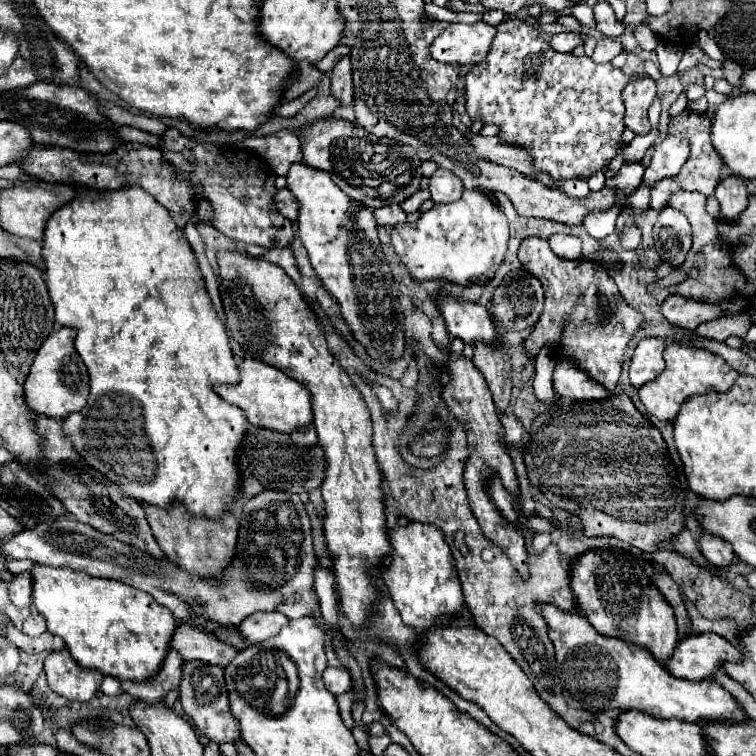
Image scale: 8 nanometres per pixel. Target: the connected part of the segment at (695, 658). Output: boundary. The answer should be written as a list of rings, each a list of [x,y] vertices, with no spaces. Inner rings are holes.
[[[717,633],[689,635],[675,647],[673,659],[663,665],[671,675],[687,681],[711,679],[721,661],[741,661],[743,653]]]

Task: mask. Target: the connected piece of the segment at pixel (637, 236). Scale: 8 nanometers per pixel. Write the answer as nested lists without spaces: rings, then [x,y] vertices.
[[[635,225],[625,227],[625,229],[621,231],[619,239],[621,239],[621,247],[623,247],[623,249],[637,249],[639,243],[641,243],[641,229],[635,227]]]

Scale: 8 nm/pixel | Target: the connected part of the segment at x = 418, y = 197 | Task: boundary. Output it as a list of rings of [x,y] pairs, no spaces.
[[[421,189],[421,191],[417,191],[413,197],[409,197],[407,201],[403,201],[401,203],[401,209],[409,215],[409,213],[415,213],[415,211],[419,211],[419,207],[425,203],[429,199],[429,193],[427,193],[427,189]]]

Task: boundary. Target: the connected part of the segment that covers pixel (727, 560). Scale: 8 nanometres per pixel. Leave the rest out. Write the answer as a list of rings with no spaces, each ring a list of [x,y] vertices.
[[[707,531],[701,533],[701,553],[705,555],[705,559],[719,567],[719,569],[725,569],[731,565],[731,559],[735,557],[733,549],[731,549],[731,543],[723,541],[721,537],[715,537]]]

